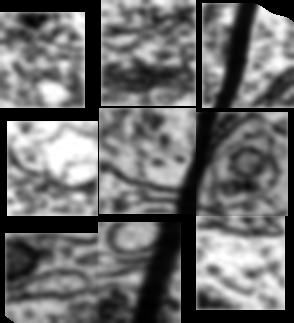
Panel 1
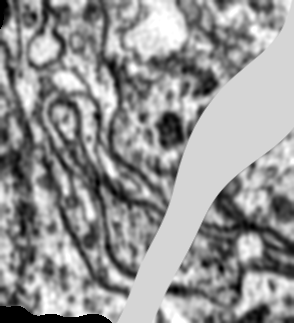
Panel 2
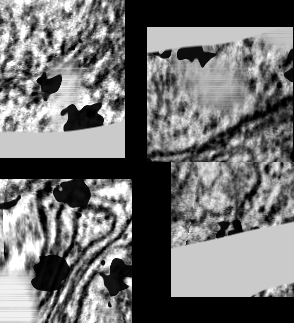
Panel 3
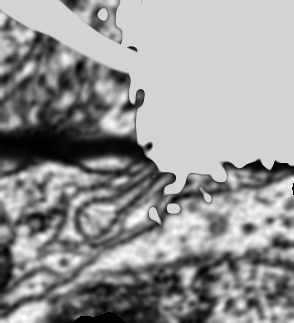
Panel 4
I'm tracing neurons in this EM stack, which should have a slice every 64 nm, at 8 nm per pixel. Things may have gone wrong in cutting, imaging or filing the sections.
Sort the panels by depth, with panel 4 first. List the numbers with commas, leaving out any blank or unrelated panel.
4, 1, 3, 2

